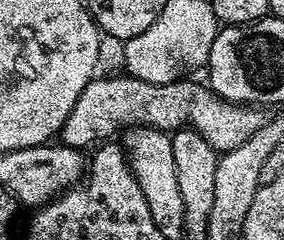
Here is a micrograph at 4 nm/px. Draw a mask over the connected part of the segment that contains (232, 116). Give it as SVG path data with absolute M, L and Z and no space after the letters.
M127 73L119 74L109 79L93 78L86 89L82 89L82 97L74 101L74 109L70 109L70 117L66 117L64 127L60 130L59 138L63 146L91 148L101 141L111 140L116 130L119 132L121 128L147 125L165 133L194 130L216 152L223 153L238 149L242 141L250 141L250 137L254 137L254 133L258 133L266 122L266 115L260 112L263 110L259 106L227 103L215 95L211 87L203 82L191 83L188 77L181 77L174 83L147 83Z

